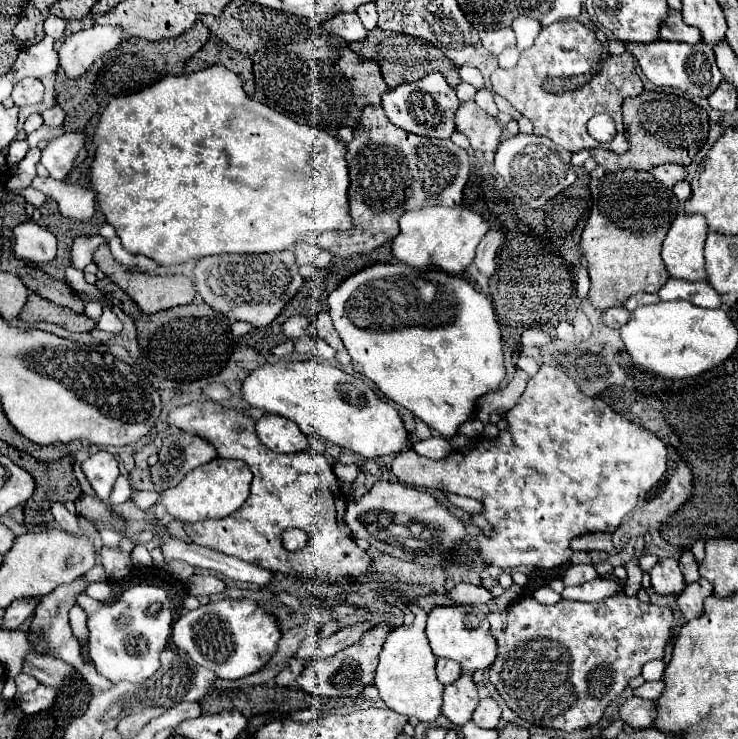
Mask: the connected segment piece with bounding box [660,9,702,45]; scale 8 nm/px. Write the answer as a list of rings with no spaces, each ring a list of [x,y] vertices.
[[[670,9],[670,15],[668,19],[662,23],[660,27],[660,39],[668,39],[668,41],[682,41],[682,43],[700,43],[702,37],[700,37],[700,31],[698,29],[692,29],[688,25],[684,25],[682,21],[682,13],[680,11],[672,11]]]

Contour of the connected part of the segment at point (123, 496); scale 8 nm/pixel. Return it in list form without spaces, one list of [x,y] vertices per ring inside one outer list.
[[[120,475],[116,479],[116,485],[114,485],[114,491],[110,495],[110,503],[112,505],[120,505],[124,501],[130,499],[130,479],[126,475]]]

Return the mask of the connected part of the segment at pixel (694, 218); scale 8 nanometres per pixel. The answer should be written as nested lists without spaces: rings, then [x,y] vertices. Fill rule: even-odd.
[[[680,213],[668,229],[662,245],[662,259],[670,277],[702,281],[706,279],[704,269],[704,241],[708,225],[698,213]]]

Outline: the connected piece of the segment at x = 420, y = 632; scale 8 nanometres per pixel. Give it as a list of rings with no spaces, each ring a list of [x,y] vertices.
[[[390,587],[388,593],[396,599],[400,599],[412,613],[414,613],[414,623],[412,625],[400,625],[396,627],[384,641],[384,647],[380,651],[380,661],[376,669],[376,687],[380,691],[382,701],[396,713],[406,715],[406,717],[418,717],[420,721],[436,721],[442,709],[442,691],[444,685],[436,677],[436,657],[430,651],[430,645],[424,635],[424,625],[426,625],[426,611],[408,595],[398,589]]]

